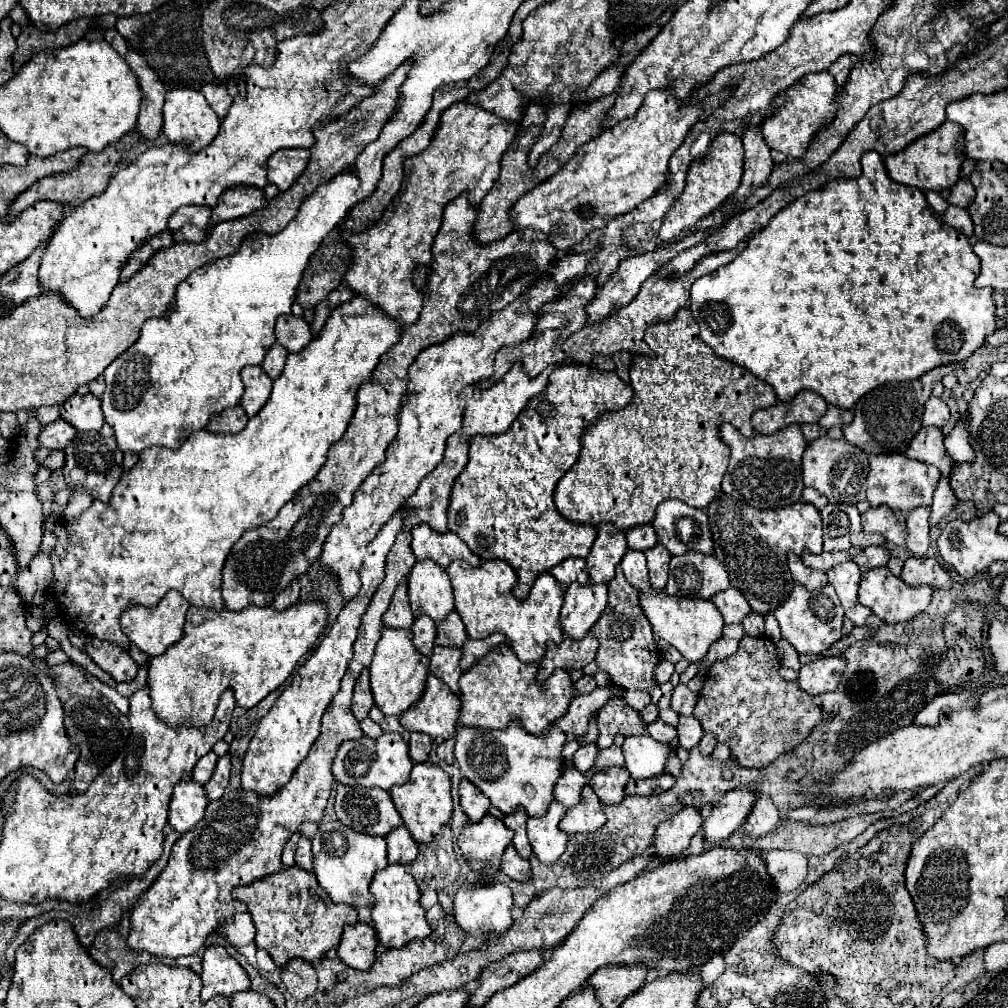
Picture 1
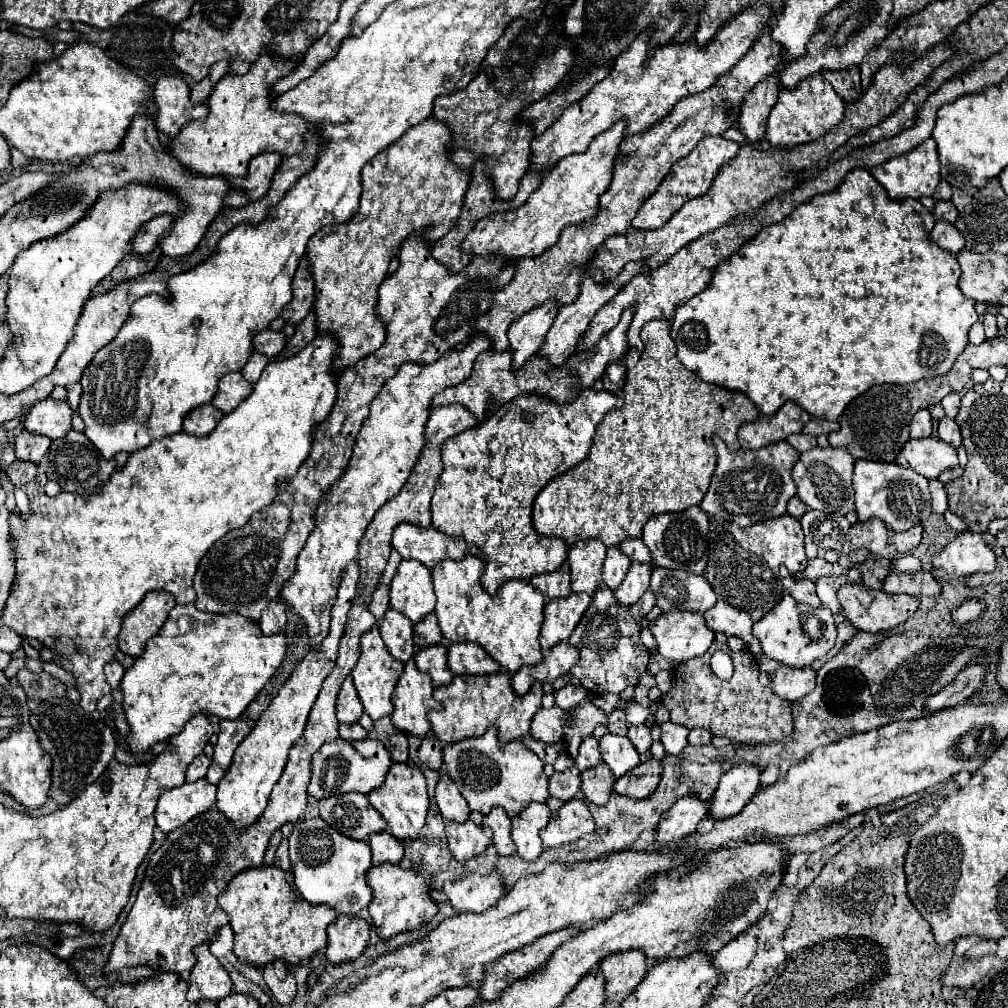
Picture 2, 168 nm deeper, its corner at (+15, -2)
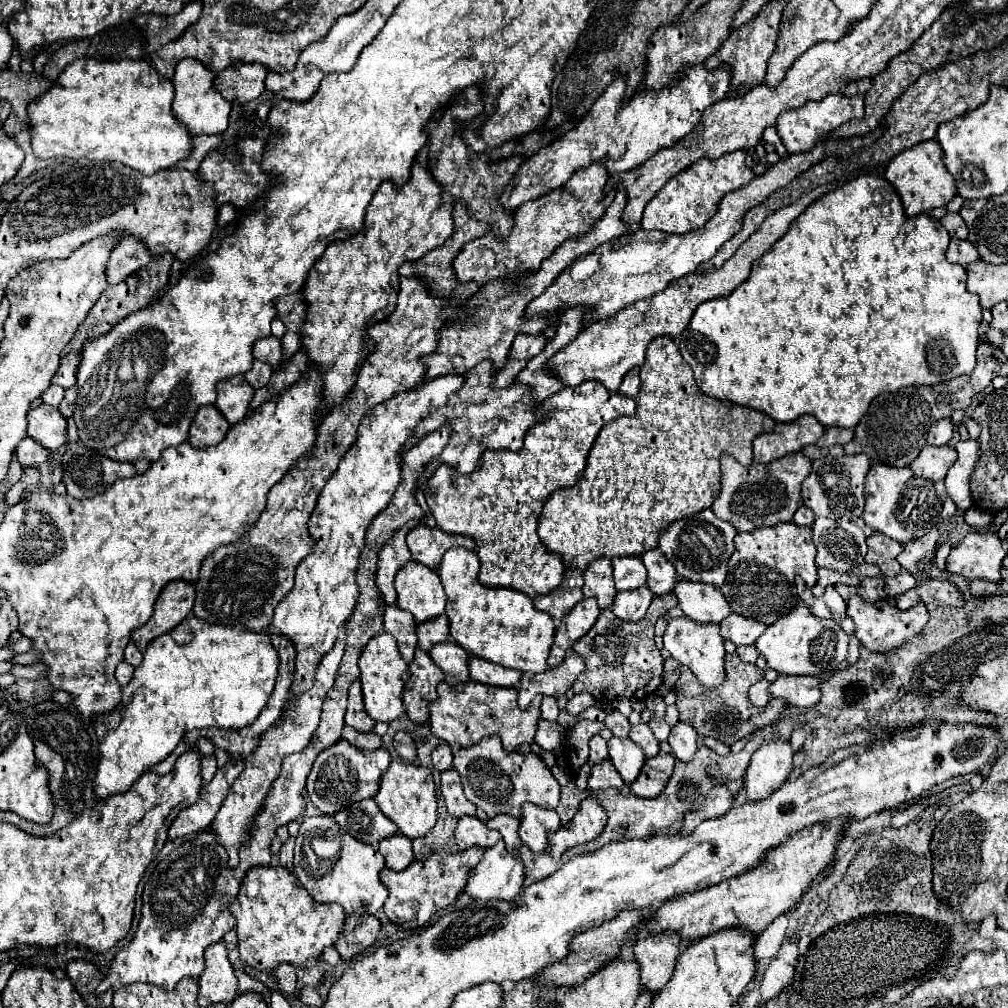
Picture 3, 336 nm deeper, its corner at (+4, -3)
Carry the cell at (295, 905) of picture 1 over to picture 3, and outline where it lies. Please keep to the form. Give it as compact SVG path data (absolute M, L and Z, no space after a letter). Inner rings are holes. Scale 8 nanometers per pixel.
M252 867L242 885L240 885L240 893L234 899L234 903L230 903L230 913L236 917L236 933L238 933L238 949L240 949L240 957L242 961L246 961L250 967L256 967L260 971L272 971L276 969L280 963L290 963L294 967L304 965L310 959L316 959L326 947L332 947L336 943L336 939L340 937L342 931L342 923L344 923L344 909L338 903L316 903L308 891L304 891L304 887L300 887L300 883L296 883L296 877L292 875L292 871L288 871L286 867Z

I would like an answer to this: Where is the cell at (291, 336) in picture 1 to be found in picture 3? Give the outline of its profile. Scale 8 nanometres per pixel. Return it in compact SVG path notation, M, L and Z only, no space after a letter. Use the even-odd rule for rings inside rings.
M274 335L258 339L256 345L254 345L254 357L270 363L276 369L282 363L282 357L284 357L284 349L280 347L280 339L274 337Z

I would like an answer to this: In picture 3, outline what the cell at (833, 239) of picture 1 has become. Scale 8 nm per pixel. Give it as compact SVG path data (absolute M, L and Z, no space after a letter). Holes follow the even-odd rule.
M860 175L860 179L852 179L852 181L848 181L846 185L838 187L836 191L832 191L832 193L820 197L818 201L814 201L798 219L794 219L794 221L790 223L790 229L786 231L786 235L780 237L780 239L770 247L770 251L766 251L762 257L758 257L756 263L752 263L750 277L748 277L742 285L738 285L728 297L712 299L712 301L708 301L708 303L702 303L702 305L696 309L696 313L694 313L690 325L688 325L688 331L684 331L684 335L680 335L678 347L680 347L680 353L682 353L682 357L686 359L686 363L692 367L694 379L696 379L698 387L700 387L706 395L716 397L716 399L724 399L724 401L732 401L732 403L738 403L738 405L744 405L744 407L752 407L752 409L758 409L758 411L764 411L764 413L768 413L774 421L780 421L780 423L788 423L788 421L794 421L796 417L804 415L804 413L810 413L810 415L814 415L814 417L816 417L822 425L826 425L826 427L832 427L832 425L836 427L836 425L838 425L838 427L850 427L850 429L852 429L852 427L858 425L858 421L860 421L862 415L866 413L870 401L872 401L876 395L884 393L884 391L898 391L898 389L910 387L910 385L936 385L936 383L950 381L950 379L954 379L954 377L958 377L958 375L964 375L964 373L972 373L972 371L974 371L974 365L976 365L978 327L980 327L980 321L982 321L982 307L980 307L978 295L972 295L972 293L966 289L966 269L960 267L960 265L948 263L948 259L946 259L946 249L948 249L948 243L950 243L948 231L944 231L942 223L940 223L938 219L934 219L932 215L928 215L928 213L920 213L920 215L914 215L914 217L906 215L906 213L904 213L904 205L902 205L902 201L900 201L898 195L896 195L896 205L876 207L876 205L872 203L872 191L878 189L880 185L886 185L886 179L876 177L876 175Z

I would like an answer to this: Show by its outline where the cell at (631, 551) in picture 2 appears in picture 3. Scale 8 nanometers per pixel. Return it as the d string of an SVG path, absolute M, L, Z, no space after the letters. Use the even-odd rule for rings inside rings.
M650 549L640 559L644 561L644 565L648 569L648 581L646 581L646 585L650 587L650 591L654 595L670 593L672 587L674 587L674 581L678 577L676 577L674 565L662 555L662 551L660 549Z

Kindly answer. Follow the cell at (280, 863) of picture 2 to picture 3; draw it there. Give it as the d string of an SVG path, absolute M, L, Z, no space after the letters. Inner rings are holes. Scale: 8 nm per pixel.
M290 837L282 849L280 849L280 865L284 865L286 869L292 869L292 857L294 857L294 837Z

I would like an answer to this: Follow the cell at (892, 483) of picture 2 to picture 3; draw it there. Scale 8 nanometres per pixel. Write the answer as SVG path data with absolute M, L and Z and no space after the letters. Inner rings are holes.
M874 463L866 475L864 483L866 509L864 523L872 531L880 531L898 543L908 543L912 539L922 537L938 523L946 521L956 513L954 501L946 495L942 481L930 481L916 477L910 467L890 467L882 463Z

